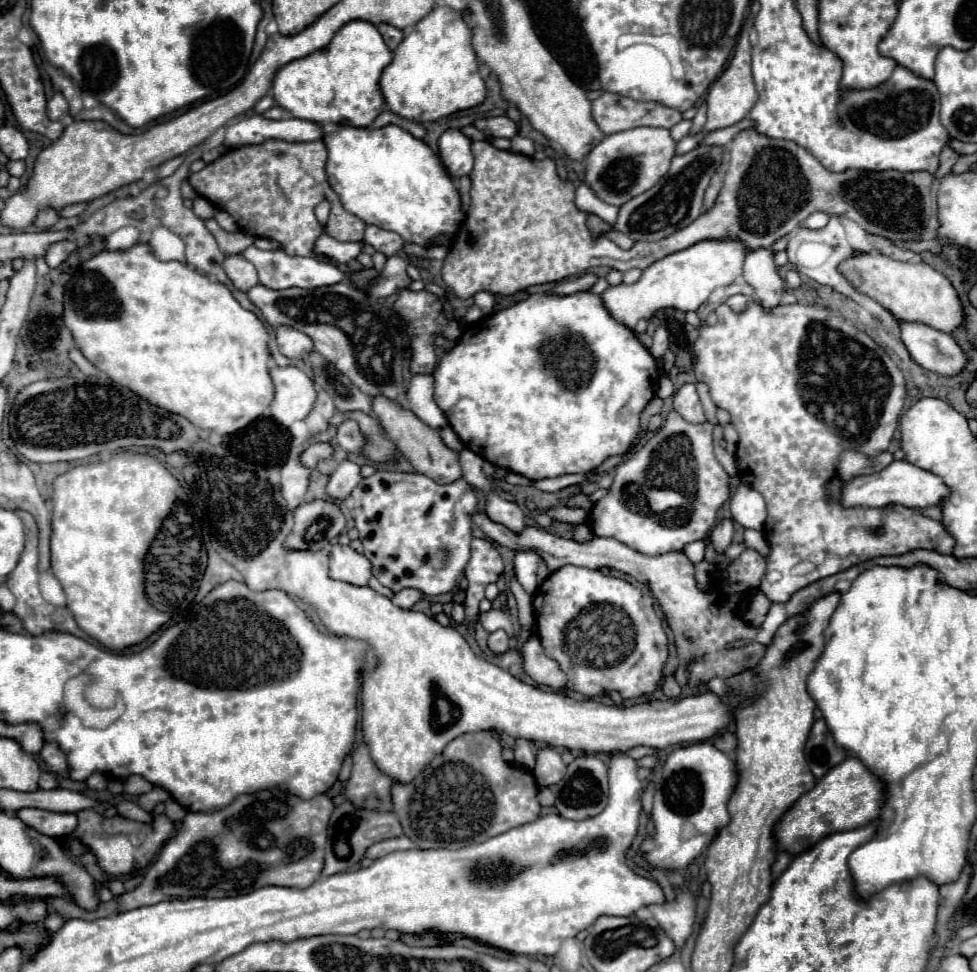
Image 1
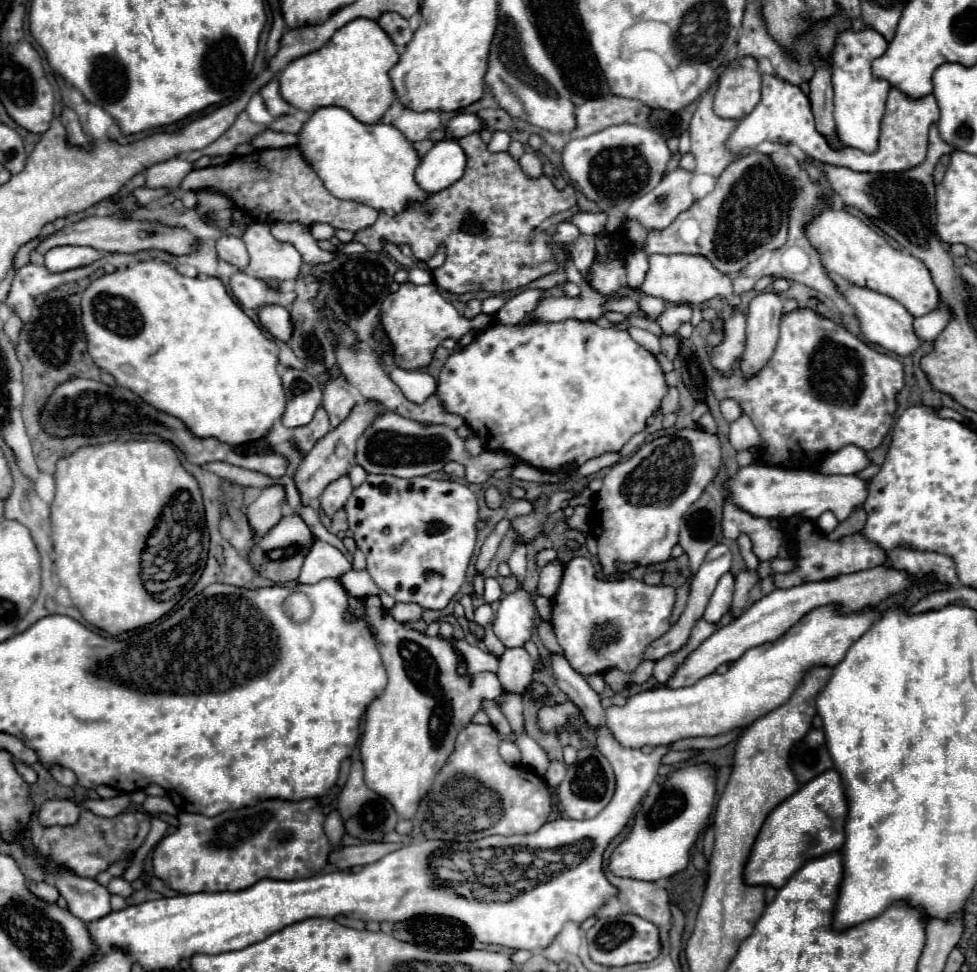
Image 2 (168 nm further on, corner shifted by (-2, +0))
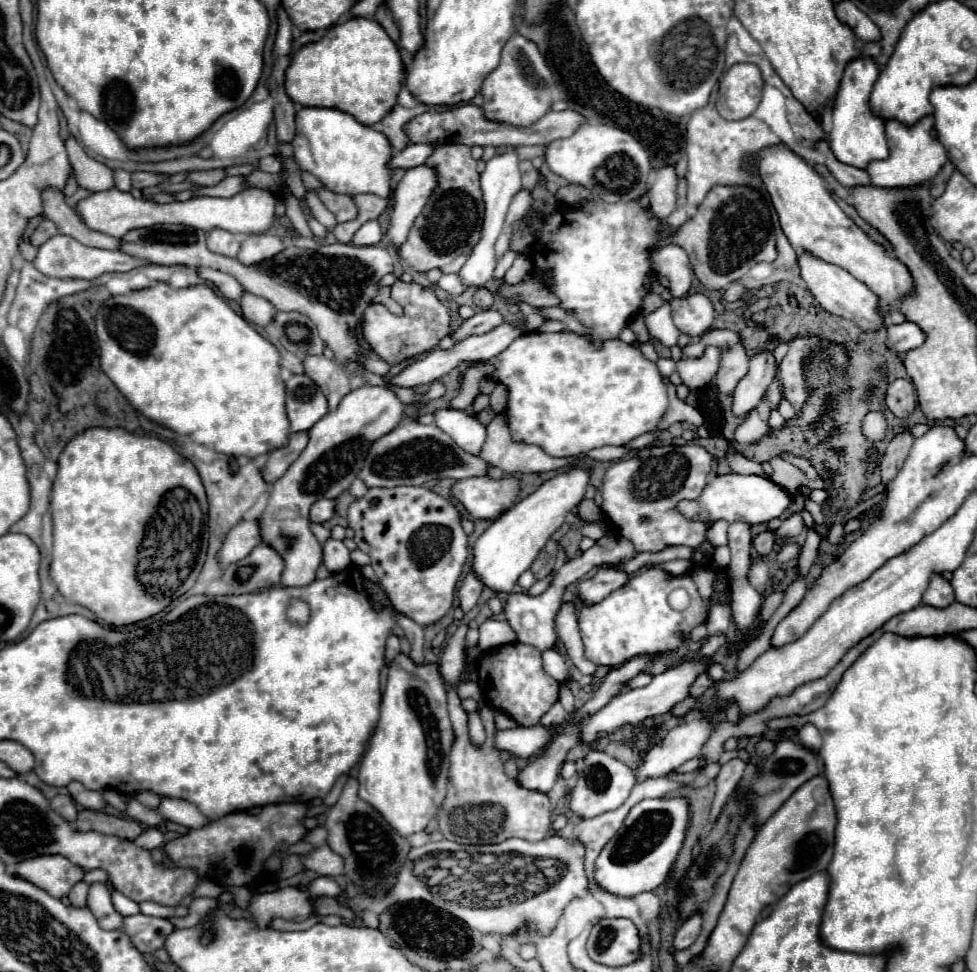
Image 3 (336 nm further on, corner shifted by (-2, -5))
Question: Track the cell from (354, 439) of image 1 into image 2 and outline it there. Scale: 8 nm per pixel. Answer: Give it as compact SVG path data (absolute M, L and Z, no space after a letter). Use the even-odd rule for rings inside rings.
M345 378L327 382L323 390L323 408L327 410L333 428L339 426L339 422L343 422L343 418L347 418L347 414L351 414L353 406L357 406L359 402L363 402L361 394L353 386L349 386Z

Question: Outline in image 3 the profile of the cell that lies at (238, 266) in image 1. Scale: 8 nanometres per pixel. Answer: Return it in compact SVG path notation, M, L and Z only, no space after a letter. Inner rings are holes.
M211 229L207 231L207 249L213 253L227 255L227 257L237 257L239 237L223 229Z

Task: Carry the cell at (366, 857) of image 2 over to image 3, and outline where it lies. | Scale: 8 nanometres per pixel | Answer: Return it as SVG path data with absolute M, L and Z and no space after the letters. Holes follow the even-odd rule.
M327 845L315 847L307 855L301 855L299 859L305 869L311 869L319 875L325 875L325 877L343 875L343 859L337 853L333 853Z

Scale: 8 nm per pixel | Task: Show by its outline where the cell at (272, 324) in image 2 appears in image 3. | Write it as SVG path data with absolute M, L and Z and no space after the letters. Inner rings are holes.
M243 293L243 299L239 299L239 305L241 305L243 317L253 325L265 327L273 319L273 305L263 297L257 297L257 295L251 295L251 293Z

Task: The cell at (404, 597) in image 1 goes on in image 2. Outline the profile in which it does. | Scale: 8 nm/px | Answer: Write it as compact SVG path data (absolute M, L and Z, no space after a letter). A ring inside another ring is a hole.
M399 602L399 604L395 604L389 612L391 612L393 618L399 620L399 622L415 622L415 620L421 618L423 608L421 608L419 604L411 604L411 602L405 604L405 602Z

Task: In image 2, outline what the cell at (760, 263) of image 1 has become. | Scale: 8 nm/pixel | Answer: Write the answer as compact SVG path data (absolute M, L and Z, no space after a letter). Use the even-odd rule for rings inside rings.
M759 292L747 312L747 342L741 370L753 376L771 358L779 338L779 318L783 314L783 300L777 292Z

